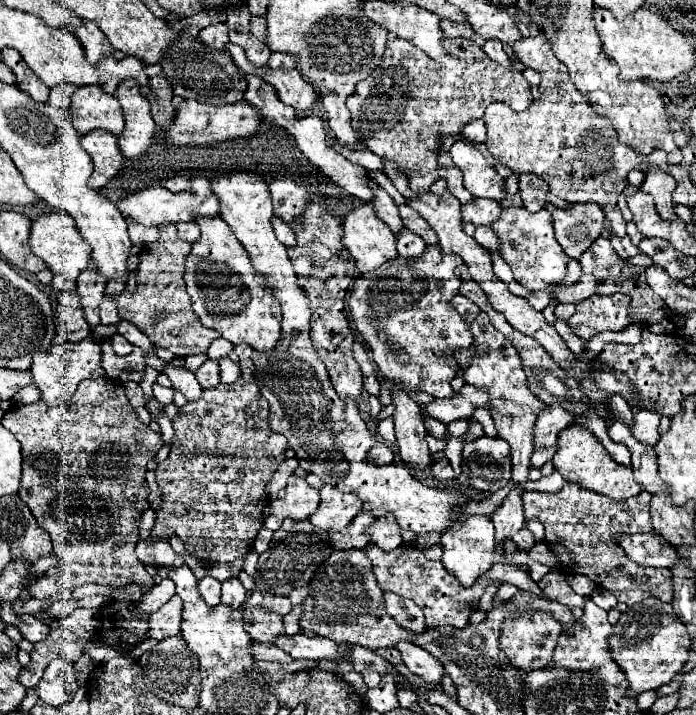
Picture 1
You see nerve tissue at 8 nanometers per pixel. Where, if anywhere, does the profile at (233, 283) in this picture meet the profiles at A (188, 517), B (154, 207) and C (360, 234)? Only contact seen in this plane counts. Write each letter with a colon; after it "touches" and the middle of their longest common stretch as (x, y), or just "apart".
A: touches (246, 344)
B: touches (206, 216)
C: apart

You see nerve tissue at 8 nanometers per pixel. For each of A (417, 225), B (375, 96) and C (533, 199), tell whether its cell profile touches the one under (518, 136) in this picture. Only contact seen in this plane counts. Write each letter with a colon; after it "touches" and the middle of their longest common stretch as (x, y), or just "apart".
A: apart
B: touches (506, 105)
C: touches (538, 176)

